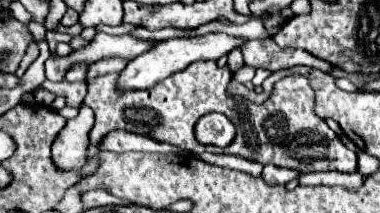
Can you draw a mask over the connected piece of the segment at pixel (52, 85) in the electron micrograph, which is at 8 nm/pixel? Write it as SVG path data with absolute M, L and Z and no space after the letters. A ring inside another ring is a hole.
M43 82L40 86L43 90L49 90L57 96L67 98L67 106L79 108L83 104L83 98L87 94L87 82Z

